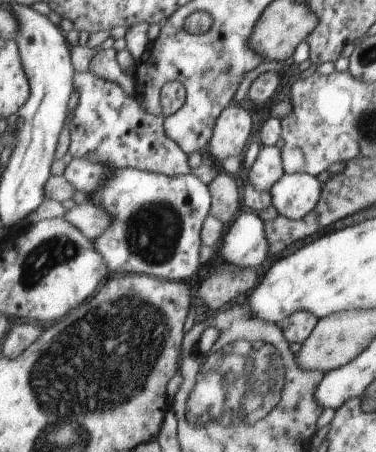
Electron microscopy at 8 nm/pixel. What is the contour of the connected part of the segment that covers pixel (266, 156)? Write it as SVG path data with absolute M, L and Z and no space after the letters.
M262 146L257 159L248 170L248 182L260 192L270 192L285 175L281 150L276 146Z

